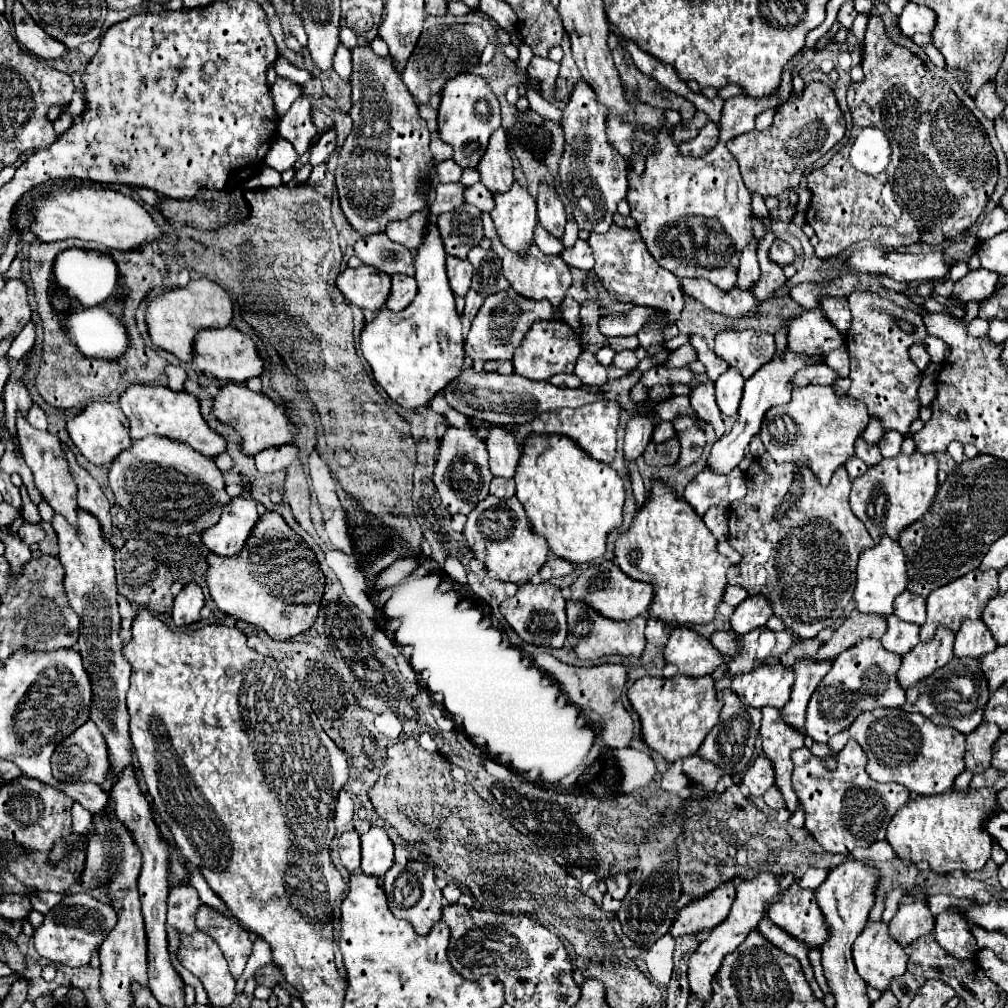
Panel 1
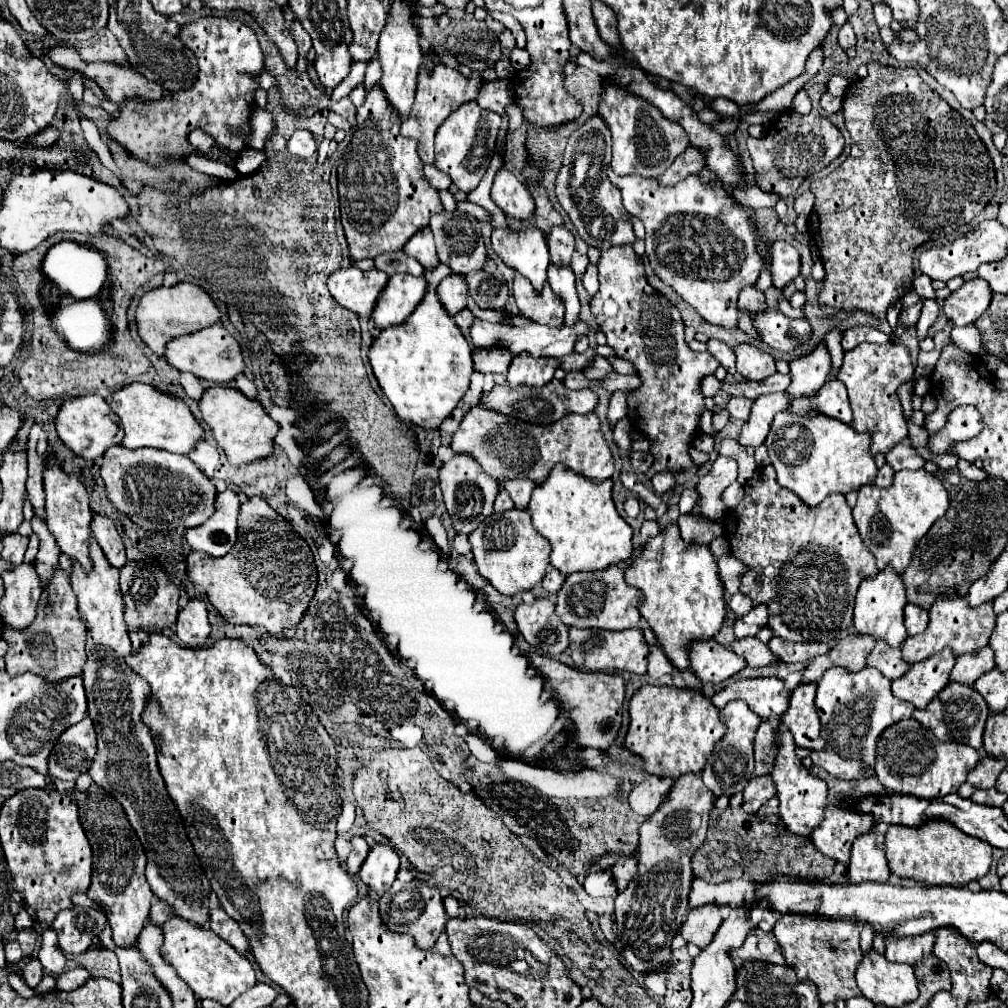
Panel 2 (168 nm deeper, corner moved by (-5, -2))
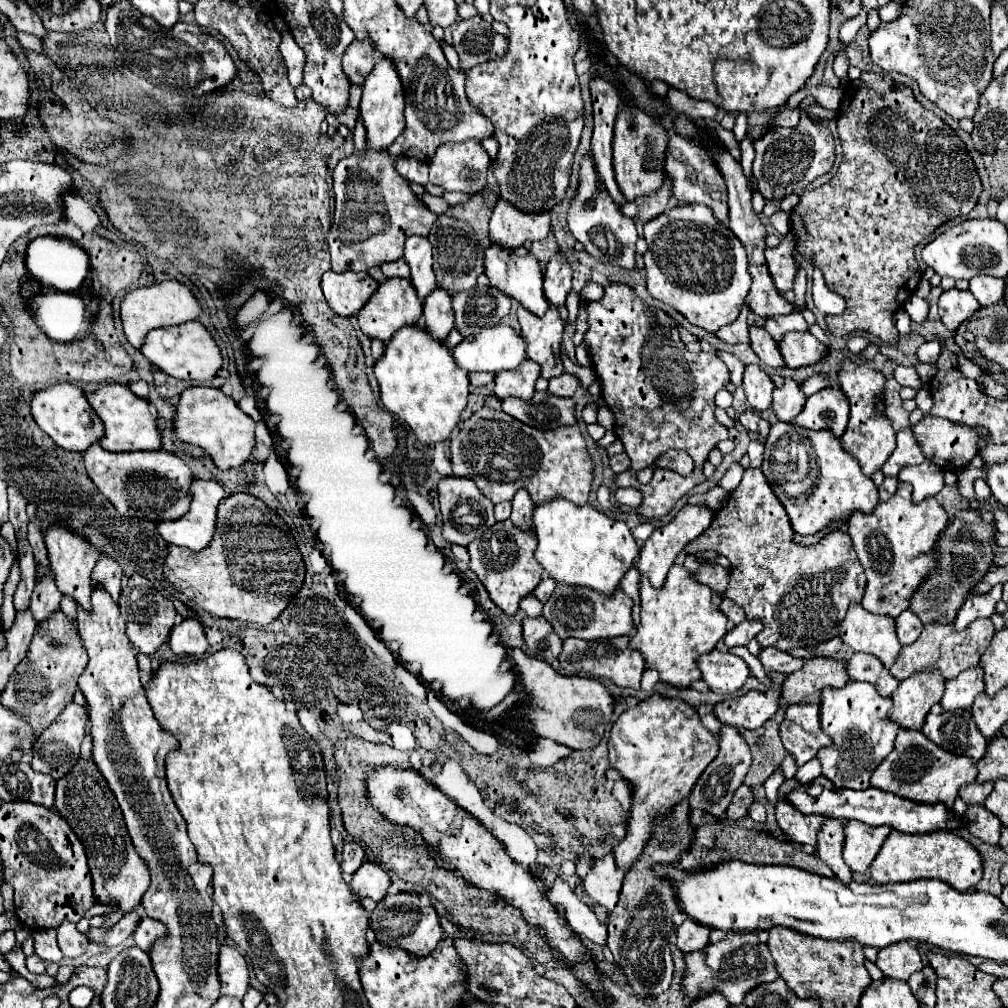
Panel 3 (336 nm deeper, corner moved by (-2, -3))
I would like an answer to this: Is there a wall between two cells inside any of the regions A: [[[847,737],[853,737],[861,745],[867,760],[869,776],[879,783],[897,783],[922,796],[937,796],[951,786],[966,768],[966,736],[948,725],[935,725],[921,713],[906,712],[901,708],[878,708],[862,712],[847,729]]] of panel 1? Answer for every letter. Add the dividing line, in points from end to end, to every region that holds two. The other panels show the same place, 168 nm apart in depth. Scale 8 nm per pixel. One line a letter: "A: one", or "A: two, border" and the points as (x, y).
A: one

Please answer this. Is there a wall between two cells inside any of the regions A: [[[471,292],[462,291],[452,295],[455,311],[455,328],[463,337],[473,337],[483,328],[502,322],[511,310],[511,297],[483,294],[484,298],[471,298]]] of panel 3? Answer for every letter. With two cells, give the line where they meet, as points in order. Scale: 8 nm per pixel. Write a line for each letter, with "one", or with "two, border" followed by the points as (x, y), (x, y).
A: one

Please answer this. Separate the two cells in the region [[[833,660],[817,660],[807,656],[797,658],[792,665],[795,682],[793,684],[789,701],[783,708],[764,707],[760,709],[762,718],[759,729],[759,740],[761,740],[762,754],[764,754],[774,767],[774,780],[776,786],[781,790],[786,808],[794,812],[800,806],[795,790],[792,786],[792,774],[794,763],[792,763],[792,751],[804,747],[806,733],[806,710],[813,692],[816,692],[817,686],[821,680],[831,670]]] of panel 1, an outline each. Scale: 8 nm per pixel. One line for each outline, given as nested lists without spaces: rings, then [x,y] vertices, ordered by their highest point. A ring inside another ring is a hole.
[[[801,656],[793,662],[795,682],[788,703],[780,711],[782,719],[794,729],[805,731],[810,697],[831,670],[832,663],[833,660],[817,660],[807,656]]]
[[[764,707],[760,709],[762,718],[759,729],[762,754],[764,754],[774,767],[774,780],[781,790],[786,808],[794,812],[800,806],[795,790],[792,786],[792,751],[804,747],[805,732],[794,729],[781,717],[780,709]]]

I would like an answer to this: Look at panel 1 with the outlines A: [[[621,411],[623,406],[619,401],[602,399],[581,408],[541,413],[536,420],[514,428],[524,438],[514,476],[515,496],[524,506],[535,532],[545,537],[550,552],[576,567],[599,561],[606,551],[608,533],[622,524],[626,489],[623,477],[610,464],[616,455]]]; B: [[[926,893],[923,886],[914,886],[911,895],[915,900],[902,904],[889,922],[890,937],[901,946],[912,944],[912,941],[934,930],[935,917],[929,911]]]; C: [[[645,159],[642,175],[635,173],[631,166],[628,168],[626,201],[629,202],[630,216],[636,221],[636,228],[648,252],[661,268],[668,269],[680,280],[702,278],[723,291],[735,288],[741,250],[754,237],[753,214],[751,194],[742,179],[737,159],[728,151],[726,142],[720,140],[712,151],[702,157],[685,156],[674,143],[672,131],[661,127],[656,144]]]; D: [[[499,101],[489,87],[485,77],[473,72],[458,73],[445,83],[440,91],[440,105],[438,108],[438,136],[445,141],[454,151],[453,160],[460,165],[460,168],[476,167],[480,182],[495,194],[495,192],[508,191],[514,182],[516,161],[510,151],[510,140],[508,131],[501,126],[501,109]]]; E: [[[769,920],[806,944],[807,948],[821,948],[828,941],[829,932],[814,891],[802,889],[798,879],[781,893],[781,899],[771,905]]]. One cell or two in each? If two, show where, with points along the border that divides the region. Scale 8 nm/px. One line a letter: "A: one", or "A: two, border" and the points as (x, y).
A: two, border (525, 438), (531, 431), (566, 435), (595, 459), (609, 464)
B: one
C: one
D: two, border (501, 128), (499, 127), (491, 134), (487, 141), (487, 147), (476, 166)
E: one

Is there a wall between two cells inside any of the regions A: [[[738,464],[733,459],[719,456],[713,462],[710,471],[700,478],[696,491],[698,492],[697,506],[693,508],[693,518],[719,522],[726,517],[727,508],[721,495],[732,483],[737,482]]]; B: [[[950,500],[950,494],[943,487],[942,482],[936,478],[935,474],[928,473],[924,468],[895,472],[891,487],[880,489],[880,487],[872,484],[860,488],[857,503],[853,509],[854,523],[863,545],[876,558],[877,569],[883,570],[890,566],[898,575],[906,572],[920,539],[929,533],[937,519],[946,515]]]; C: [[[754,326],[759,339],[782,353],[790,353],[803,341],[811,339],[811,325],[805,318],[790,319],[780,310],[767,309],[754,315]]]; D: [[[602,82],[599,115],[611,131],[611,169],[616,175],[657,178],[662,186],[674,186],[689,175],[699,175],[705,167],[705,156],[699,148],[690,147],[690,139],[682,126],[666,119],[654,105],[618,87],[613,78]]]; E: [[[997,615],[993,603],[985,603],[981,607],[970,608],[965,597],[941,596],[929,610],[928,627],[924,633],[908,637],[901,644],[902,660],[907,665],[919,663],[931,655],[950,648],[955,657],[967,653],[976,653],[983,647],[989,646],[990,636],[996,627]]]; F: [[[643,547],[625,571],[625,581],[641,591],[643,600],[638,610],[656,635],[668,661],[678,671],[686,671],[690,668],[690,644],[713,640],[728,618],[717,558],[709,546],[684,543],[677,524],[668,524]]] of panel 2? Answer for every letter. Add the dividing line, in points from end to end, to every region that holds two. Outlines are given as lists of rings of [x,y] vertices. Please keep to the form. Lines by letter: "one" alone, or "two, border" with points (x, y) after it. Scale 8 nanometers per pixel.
A: one
B: one
C: one
D: two, border (689, 146), (672, 162), (657, 178)
E: one
F: one

